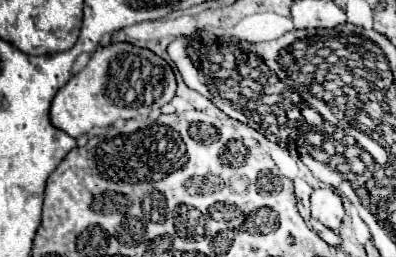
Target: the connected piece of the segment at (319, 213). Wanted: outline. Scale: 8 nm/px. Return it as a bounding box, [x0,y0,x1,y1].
[310,188,344,230]

